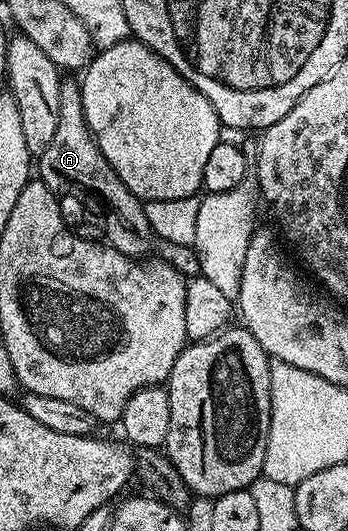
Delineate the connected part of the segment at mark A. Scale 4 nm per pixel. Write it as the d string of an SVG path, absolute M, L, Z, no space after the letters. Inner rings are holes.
M61 81L58 92L58 124L54 140L50 140L46 152L38 155L38 178L57 196L69 194L72 198L89 202L104 225L103 237L115 250L133 260L145 257L143 254L154 243L154 235L147 222L144 202L136 198L134 192L126 188L126 184L122 184L118 172L110 168L106 156L102 156L98 144L92 139L86 116L82 112L79 81Z

